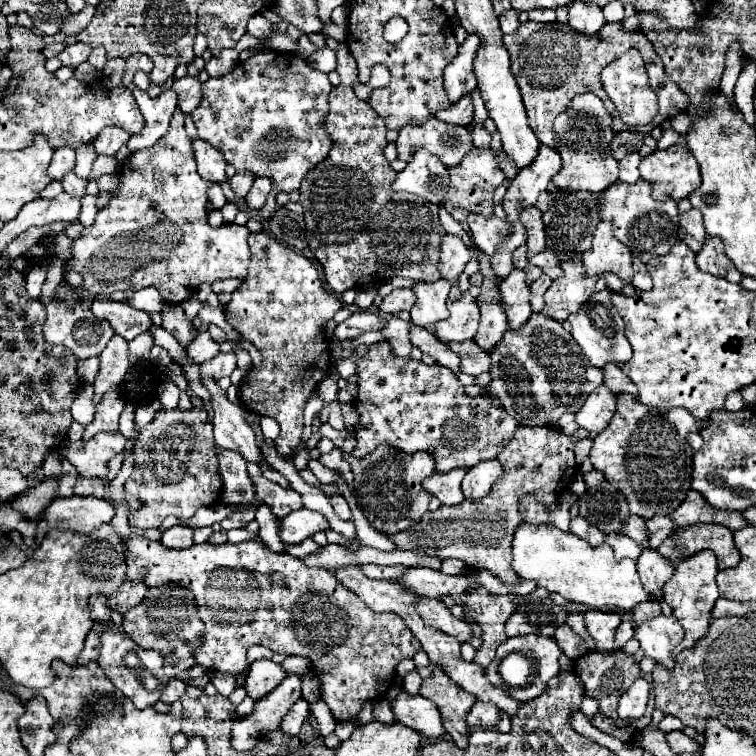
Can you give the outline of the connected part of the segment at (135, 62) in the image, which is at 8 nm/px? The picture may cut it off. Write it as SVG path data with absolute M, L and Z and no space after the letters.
M134 54L126 60L126 70L124 70L124 76L122 76L122 86L132 86L132 78L136 72L146 72L150 74L152 72L152 60L146 56L146 54Z

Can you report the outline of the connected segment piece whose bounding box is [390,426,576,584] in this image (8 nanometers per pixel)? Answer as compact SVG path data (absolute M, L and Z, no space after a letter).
M518 426L514 438L498 454L504 466L504 476L494 484L488 496L480 500L464 500L458 506L440 506L436 512L426 512L410 530L390 534L398 550L420 550L430 556L460 558L468 568L490 570L506 584L520 582L510 566L510 544L514 528L522 524L518 500L532 494L540 504L550 506L560 488L568 488L570 476L576 472L574 438L562 434L554 426Z

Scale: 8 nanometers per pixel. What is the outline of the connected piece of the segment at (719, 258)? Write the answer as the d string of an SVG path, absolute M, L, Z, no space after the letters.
M706 236L702 250L696 254L696 264L702 272L726 278L728 282L742 280L742 272L738 272L734 264L730 264L730 258L724 254L722 240L718 240L716 236Z

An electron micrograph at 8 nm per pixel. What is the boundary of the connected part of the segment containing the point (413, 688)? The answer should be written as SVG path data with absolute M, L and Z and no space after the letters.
M418 670L406 674L406 678L404 678L404 690L406 690L406 694L418 694L420 684L422 684L422 678L420 678Z

